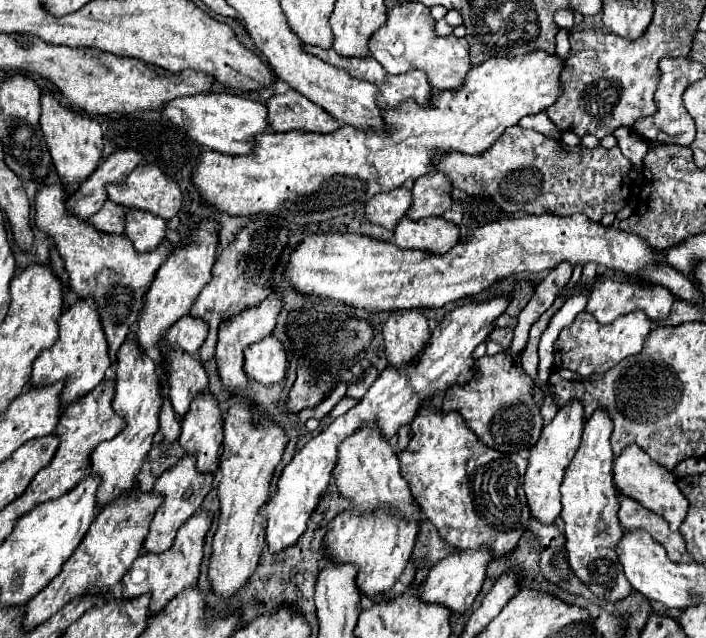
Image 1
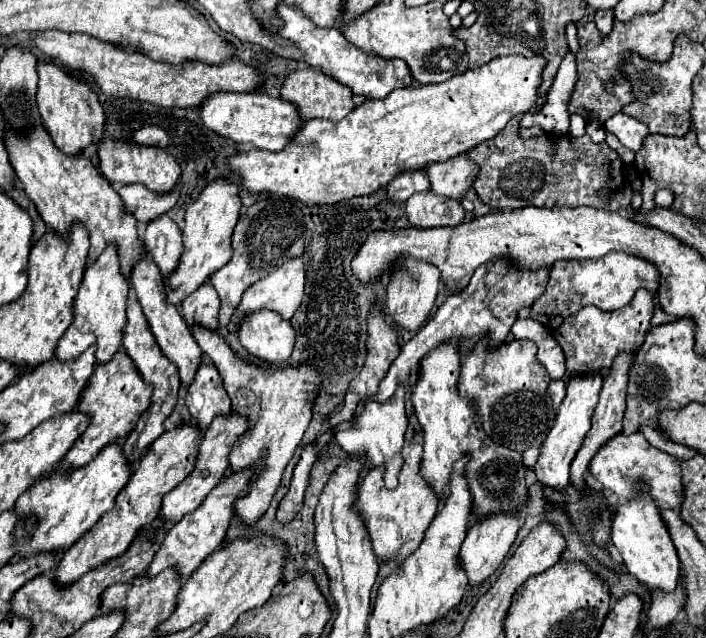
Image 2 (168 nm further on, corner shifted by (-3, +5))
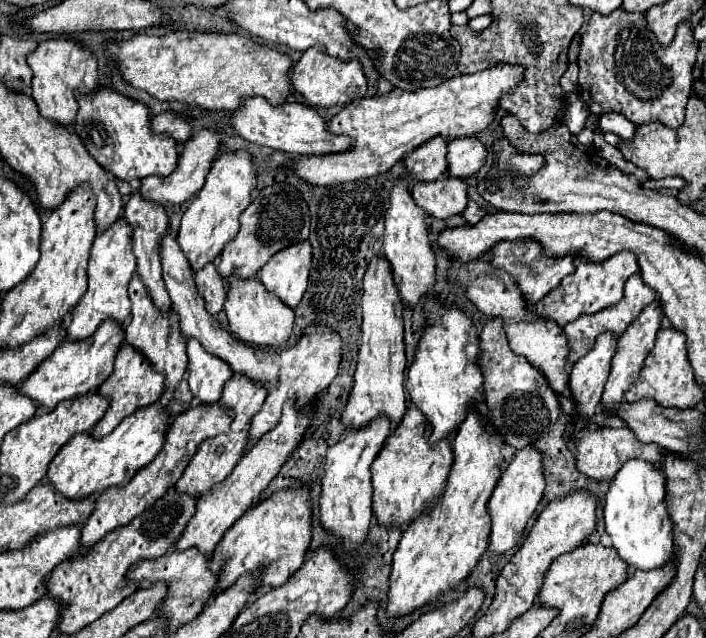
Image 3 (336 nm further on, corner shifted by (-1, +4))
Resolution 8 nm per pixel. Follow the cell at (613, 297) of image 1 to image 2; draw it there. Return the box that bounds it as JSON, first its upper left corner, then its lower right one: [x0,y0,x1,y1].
[518,253,660,331]

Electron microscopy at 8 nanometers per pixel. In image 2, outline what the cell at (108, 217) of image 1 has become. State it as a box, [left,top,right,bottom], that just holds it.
[118,185,182,223]

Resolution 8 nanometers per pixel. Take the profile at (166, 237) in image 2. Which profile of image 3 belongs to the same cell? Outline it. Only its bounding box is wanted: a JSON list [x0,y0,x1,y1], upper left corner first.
[160,234,342,442]

